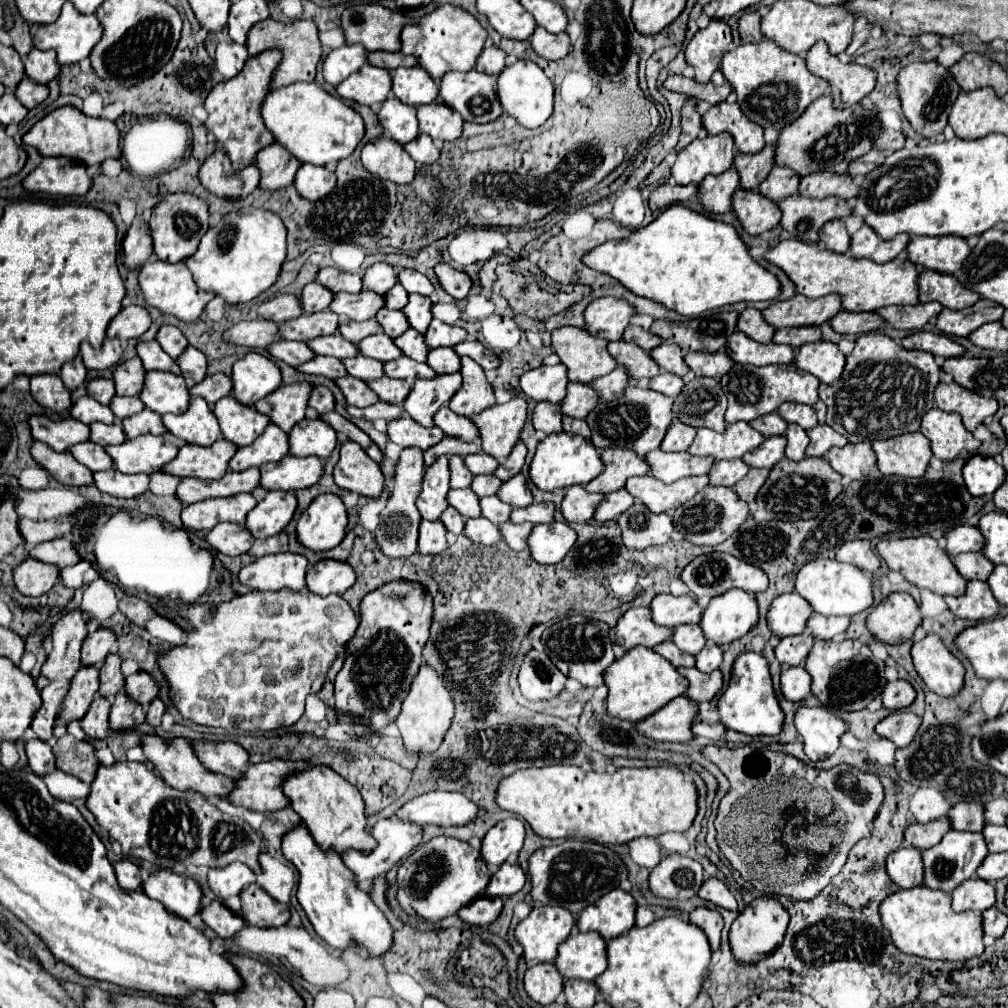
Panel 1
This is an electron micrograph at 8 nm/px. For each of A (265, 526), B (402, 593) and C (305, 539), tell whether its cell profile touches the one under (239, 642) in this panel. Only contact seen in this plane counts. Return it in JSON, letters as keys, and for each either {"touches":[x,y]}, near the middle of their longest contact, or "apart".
{"A":"apart","B":{"touches":[354,633]},"C":"apart"}

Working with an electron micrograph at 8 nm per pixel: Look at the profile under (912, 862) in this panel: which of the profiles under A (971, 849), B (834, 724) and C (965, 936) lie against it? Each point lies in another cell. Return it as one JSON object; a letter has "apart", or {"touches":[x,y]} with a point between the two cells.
{"A":{"touches":[923,867]},"B":"apart","C":{"touches":[910,887]}}

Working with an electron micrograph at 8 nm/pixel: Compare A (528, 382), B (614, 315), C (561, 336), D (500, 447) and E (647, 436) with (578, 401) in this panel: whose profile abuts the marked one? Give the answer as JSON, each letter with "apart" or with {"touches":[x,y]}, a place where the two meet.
{"A":{"touches":[565,392]},"B":"apart","C":{"touches":[579,382]},"D":"apart","E":{"touches":[592,409]}}

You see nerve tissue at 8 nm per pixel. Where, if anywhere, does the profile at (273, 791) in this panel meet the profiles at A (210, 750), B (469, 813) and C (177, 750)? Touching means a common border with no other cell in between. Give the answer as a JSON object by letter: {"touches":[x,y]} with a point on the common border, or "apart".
{"A":{"touches":[243,773]},"B":"apart","C":{"touches":[232,789]}}

